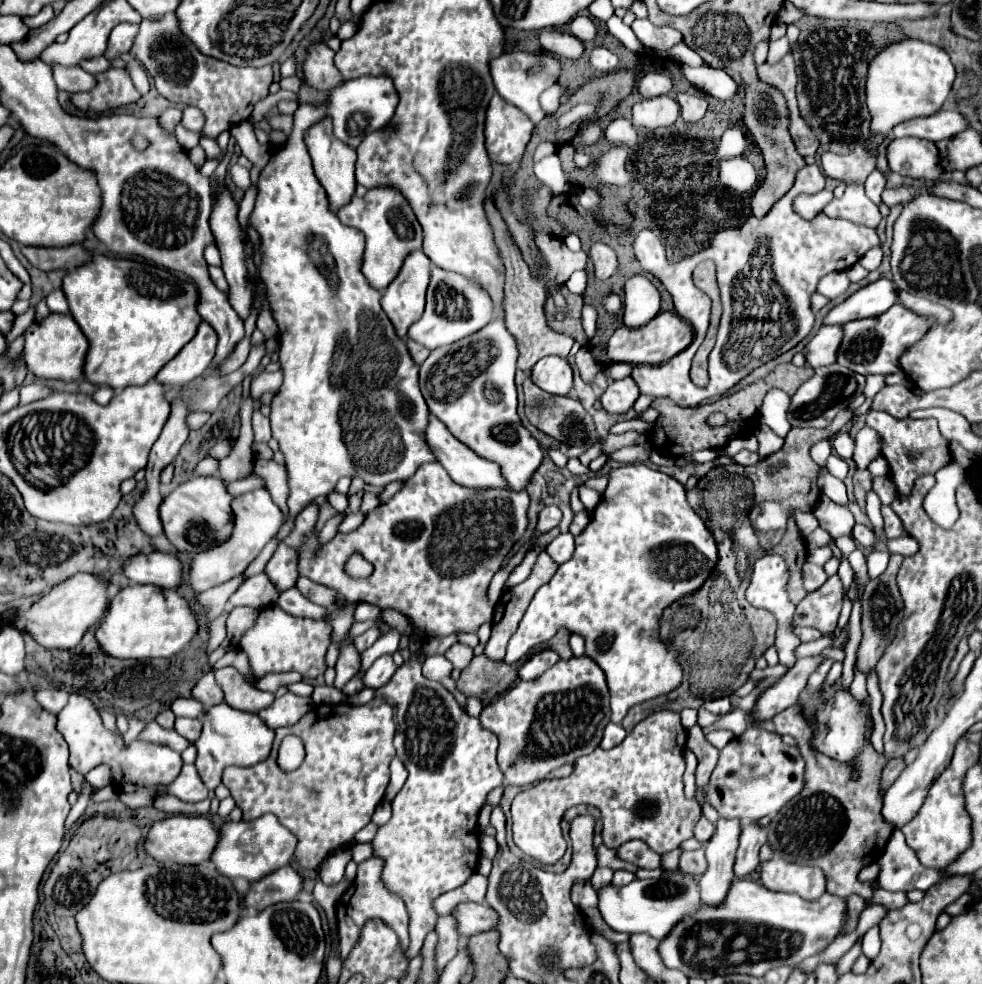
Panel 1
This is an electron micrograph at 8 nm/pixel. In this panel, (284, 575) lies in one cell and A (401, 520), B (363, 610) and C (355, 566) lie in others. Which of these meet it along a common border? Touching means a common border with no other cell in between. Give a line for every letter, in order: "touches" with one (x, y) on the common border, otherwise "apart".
A: touches (296, 554)
B: apart
C: apart

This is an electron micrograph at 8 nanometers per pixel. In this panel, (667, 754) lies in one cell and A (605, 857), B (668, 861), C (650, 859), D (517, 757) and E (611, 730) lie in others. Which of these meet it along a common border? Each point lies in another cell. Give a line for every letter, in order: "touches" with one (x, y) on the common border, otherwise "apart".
A: touches (609, 847)
B: touches (671, 850)
C: touches (644, 842)
D: touches (585, 754)
E: touches (614, 745)

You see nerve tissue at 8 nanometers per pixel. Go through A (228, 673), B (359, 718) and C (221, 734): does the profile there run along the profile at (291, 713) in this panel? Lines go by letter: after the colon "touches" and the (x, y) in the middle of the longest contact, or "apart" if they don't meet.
A: touches (267, 706)
B: touches (296, 721)
C: touches (265, 722)

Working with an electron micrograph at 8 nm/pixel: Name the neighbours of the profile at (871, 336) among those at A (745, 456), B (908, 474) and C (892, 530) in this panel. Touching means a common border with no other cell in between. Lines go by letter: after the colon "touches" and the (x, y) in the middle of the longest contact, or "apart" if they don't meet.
A: apart
B: apart
C: apart

